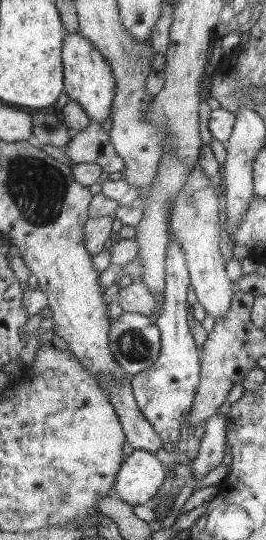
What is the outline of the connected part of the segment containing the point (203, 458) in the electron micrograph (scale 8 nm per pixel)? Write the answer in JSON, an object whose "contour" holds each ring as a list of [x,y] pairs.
{"contour":[[[211,416],[204,424],[205,434],[201,436],[199,454],[191,463],[193,480],[201,481],[205,475],[223,463],[227,441],[228,417]]]}

